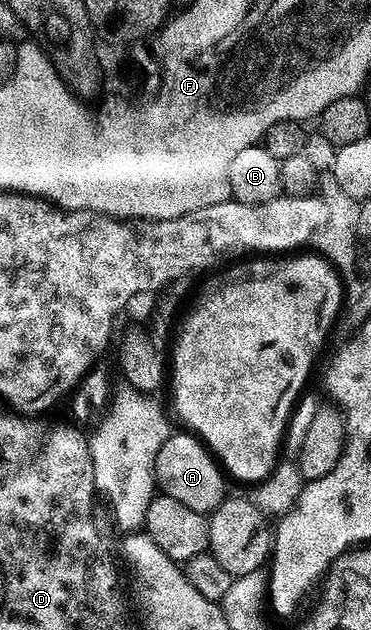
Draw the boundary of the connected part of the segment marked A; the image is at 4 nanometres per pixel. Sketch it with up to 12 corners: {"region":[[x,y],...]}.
{"region":[[169,434],[154,457],[163,494],[207,516],[226,475],[195,434]]}

